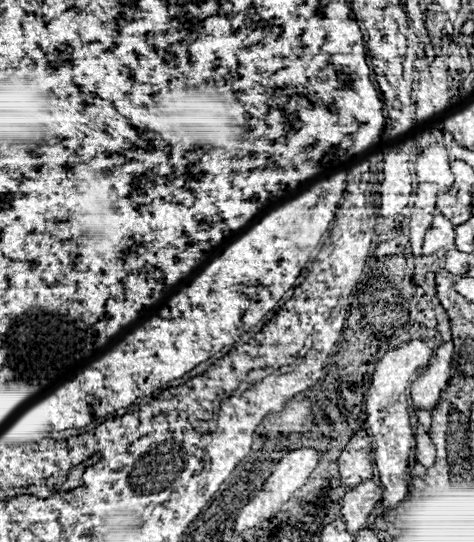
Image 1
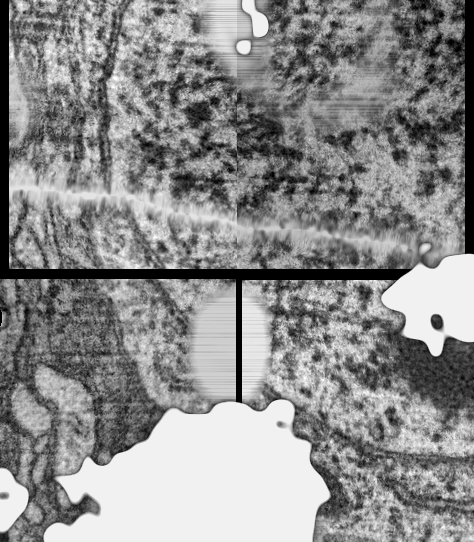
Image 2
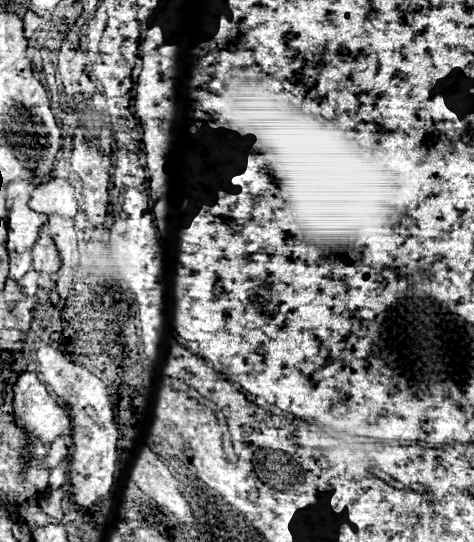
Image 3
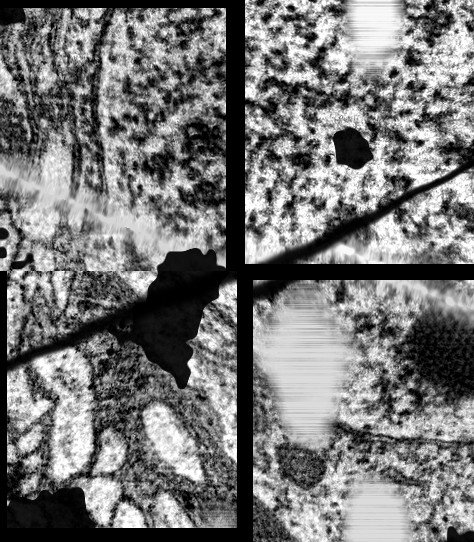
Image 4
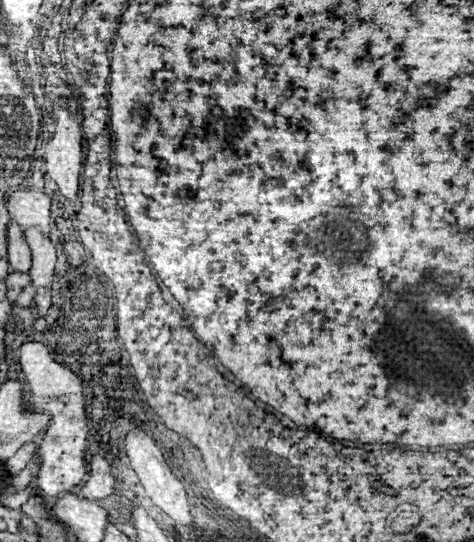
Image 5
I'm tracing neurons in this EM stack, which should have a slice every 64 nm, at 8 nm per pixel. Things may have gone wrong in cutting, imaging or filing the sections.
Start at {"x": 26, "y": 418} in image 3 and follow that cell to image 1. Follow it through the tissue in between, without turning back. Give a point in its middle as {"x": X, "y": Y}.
{"x": 423, "y": 394}

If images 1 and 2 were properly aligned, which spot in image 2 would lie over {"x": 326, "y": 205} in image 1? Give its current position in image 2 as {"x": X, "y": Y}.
{"x": 146, "y": 218}

